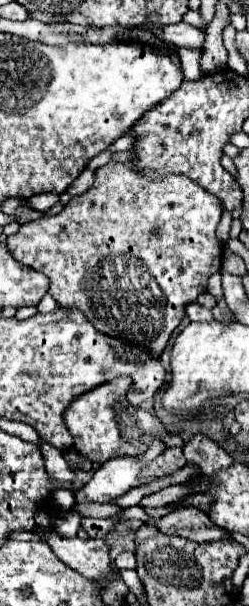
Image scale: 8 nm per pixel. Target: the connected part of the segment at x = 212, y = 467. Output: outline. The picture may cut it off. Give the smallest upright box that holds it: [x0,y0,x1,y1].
[184,434,232,476]

